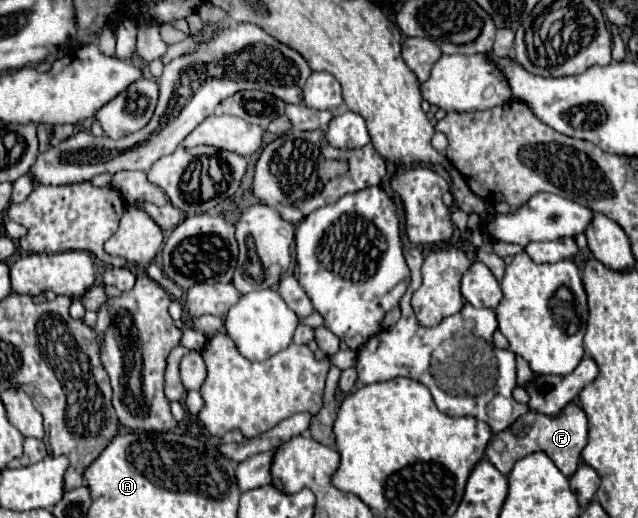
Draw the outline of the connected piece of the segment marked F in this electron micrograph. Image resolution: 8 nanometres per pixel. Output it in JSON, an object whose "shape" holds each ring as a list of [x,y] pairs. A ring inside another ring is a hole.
{"shape":[[[567,404],[565,410],[561,414],[557,414],[557,416],[553,416],[553,418],[551,416],[543,416],[539,412],[527,412],[525,416],[517,418],[507,430],[495,434],[493,440],[499,440],[503,446],[501,446],[501,450],[495,450],[495,446],[489,444],[485,456],[487,456],[487,460],[491,464],[497,466],[499,472],[509,474],[511,468],[513,468],[513,464],[519,458],[525,458],[527,454],[533,454],[533,452],[541,450],[569,478],[569,476],[575,474],[575,470],[579,466],[581,450],[587,444],[587,416],[585,416],[585,412],[577,404]]]}

